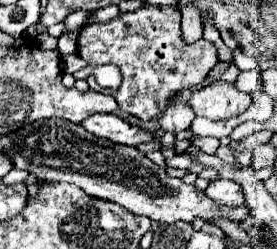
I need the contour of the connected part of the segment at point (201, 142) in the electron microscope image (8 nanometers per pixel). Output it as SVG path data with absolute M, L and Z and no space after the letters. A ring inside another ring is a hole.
M192 137L186 145L196 145L202 153L208 153L208 155L214 155L216 149L218 149L218 139L214 137Z

